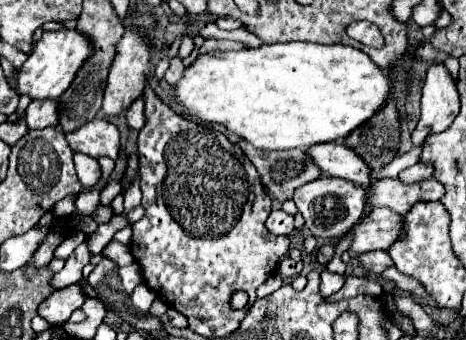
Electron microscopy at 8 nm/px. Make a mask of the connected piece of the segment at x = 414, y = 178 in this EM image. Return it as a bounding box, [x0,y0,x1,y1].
[400,162,432,184]

